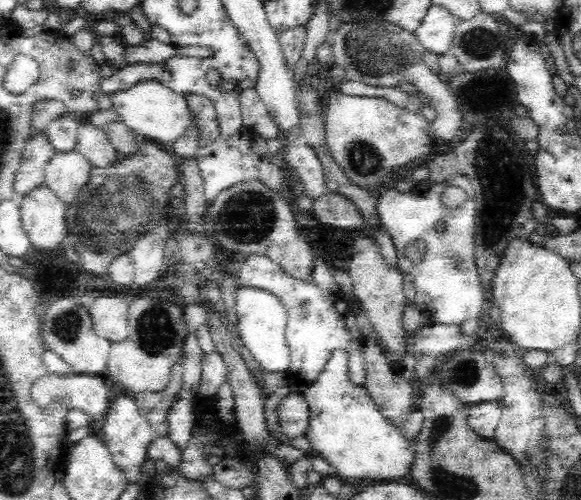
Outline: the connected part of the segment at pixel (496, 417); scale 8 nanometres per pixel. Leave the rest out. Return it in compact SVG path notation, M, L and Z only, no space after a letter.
M500 402L480 404L468 408L468 424L470 428L486 442L494 442L500 446L498 440L498 426L502 420L502 406Z

